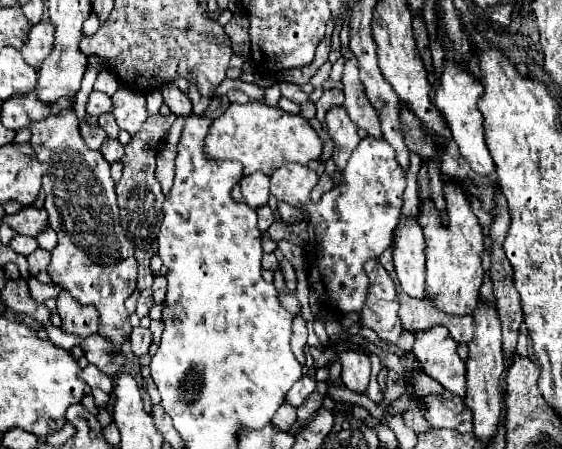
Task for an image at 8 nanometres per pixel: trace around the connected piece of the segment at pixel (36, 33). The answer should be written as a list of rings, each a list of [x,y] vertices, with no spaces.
[[[43,20],[29,30],[21,54],[25,62],[33,66],[33,70],[39,70],[51,52],[53,52],[53,24],[49,20]]]

